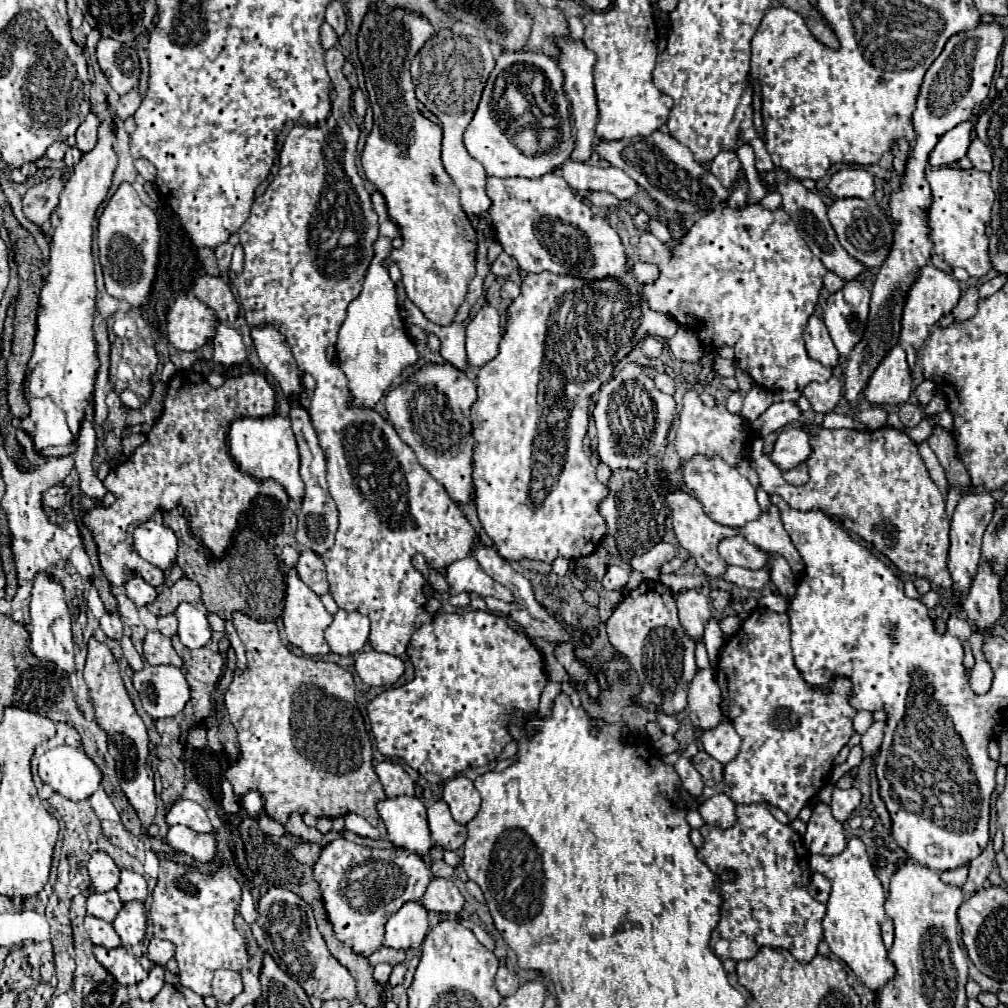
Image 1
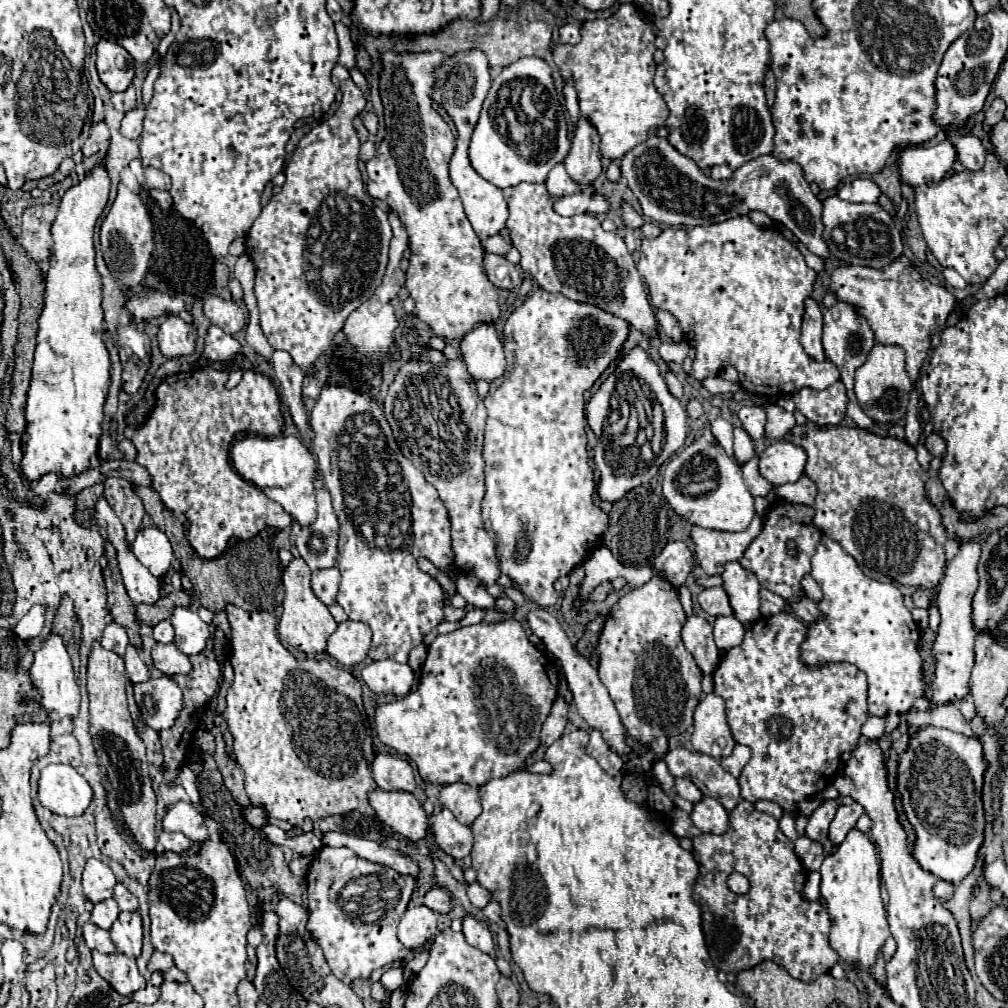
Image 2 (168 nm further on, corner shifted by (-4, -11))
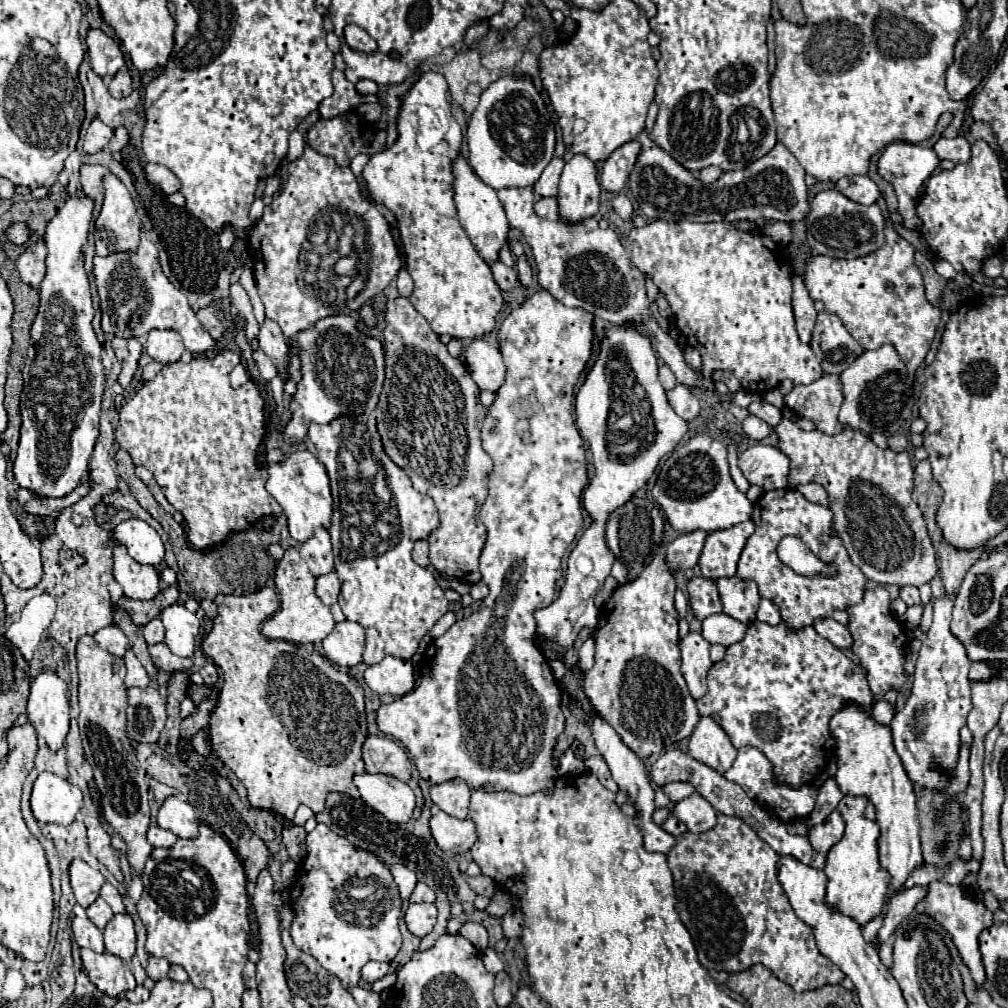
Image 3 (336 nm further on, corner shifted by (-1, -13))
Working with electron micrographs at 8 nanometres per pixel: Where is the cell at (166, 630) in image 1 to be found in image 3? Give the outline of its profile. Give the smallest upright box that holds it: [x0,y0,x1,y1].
[143,617,165,645]

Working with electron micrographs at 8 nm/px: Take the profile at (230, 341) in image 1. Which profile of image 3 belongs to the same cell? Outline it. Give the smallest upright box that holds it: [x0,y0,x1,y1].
[93,229,215,353]

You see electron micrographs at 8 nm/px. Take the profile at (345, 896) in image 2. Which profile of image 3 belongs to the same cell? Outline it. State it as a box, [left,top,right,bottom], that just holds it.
[289,823,401,989]

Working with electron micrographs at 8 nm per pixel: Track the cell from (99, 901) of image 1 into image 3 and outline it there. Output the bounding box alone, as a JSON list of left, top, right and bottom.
[87,897,113,929]

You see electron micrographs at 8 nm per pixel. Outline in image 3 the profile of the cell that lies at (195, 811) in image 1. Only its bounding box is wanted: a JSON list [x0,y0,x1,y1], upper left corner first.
[157,795,199,839]

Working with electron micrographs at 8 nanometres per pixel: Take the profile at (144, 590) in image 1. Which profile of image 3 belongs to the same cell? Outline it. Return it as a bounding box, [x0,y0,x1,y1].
[113,545,159,599]

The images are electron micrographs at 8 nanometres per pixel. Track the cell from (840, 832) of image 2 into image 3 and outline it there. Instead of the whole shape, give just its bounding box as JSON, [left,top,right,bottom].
[807,811,845,853]

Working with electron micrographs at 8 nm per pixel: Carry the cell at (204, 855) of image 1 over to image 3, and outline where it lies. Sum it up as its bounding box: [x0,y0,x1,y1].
[147,825,177,847]

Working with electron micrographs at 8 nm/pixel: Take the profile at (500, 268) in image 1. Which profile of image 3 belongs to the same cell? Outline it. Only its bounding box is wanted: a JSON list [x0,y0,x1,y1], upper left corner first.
[491,261,519,291]

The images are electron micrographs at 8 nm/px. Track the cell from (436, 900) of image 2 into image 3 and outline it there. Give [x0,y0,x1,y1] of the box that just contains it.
[409,883,435,903]

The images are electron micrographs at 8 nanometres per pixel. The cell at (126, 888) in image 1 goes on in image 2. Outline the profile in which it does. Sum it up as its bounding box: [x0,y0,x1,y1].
[114,883,138,911]

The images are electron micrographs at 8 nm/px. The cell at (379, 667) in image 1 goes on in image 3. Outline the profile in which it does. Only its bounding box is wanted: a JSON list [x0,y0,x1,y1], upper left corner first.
[365,655,415,695]

